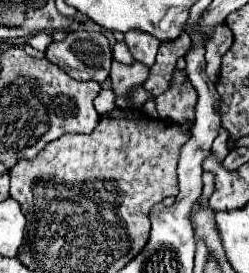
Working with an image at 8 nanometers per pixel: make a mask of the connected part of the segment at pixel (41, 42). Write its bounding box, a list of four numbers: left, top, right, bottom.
[28,34,52,52]

